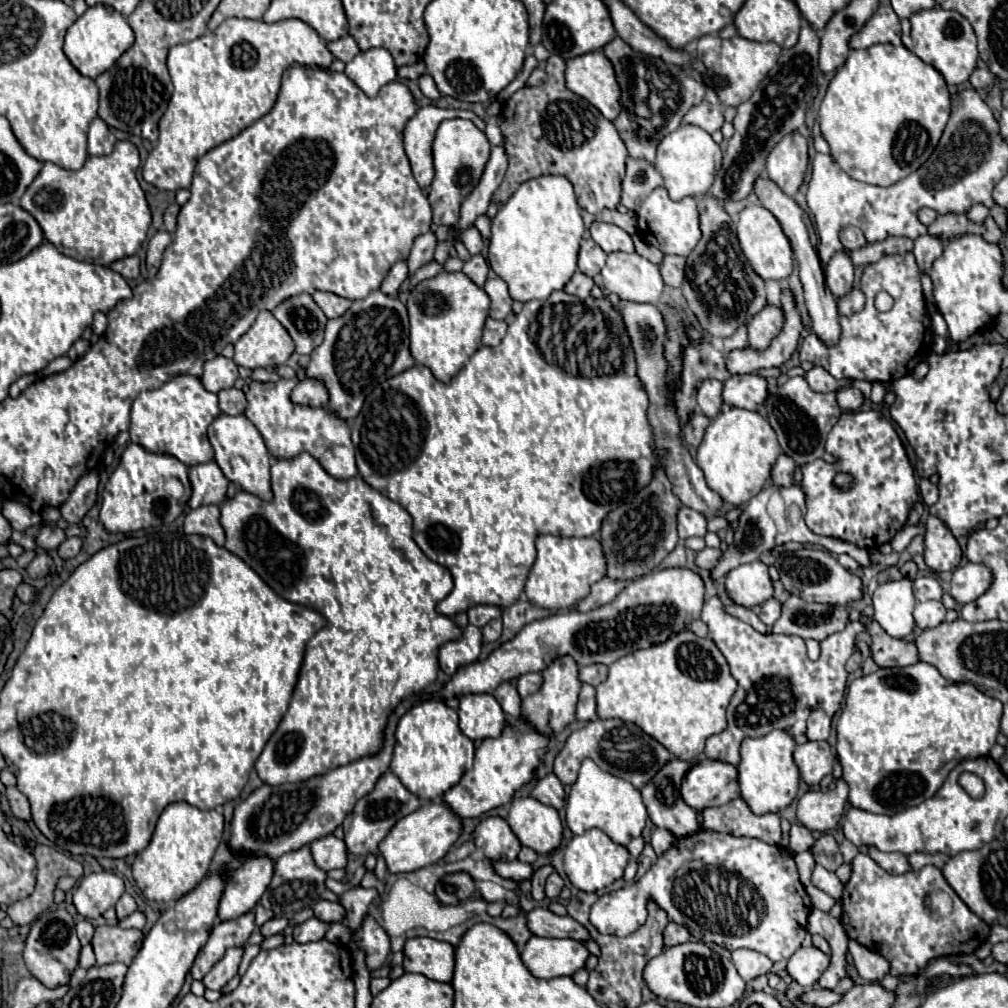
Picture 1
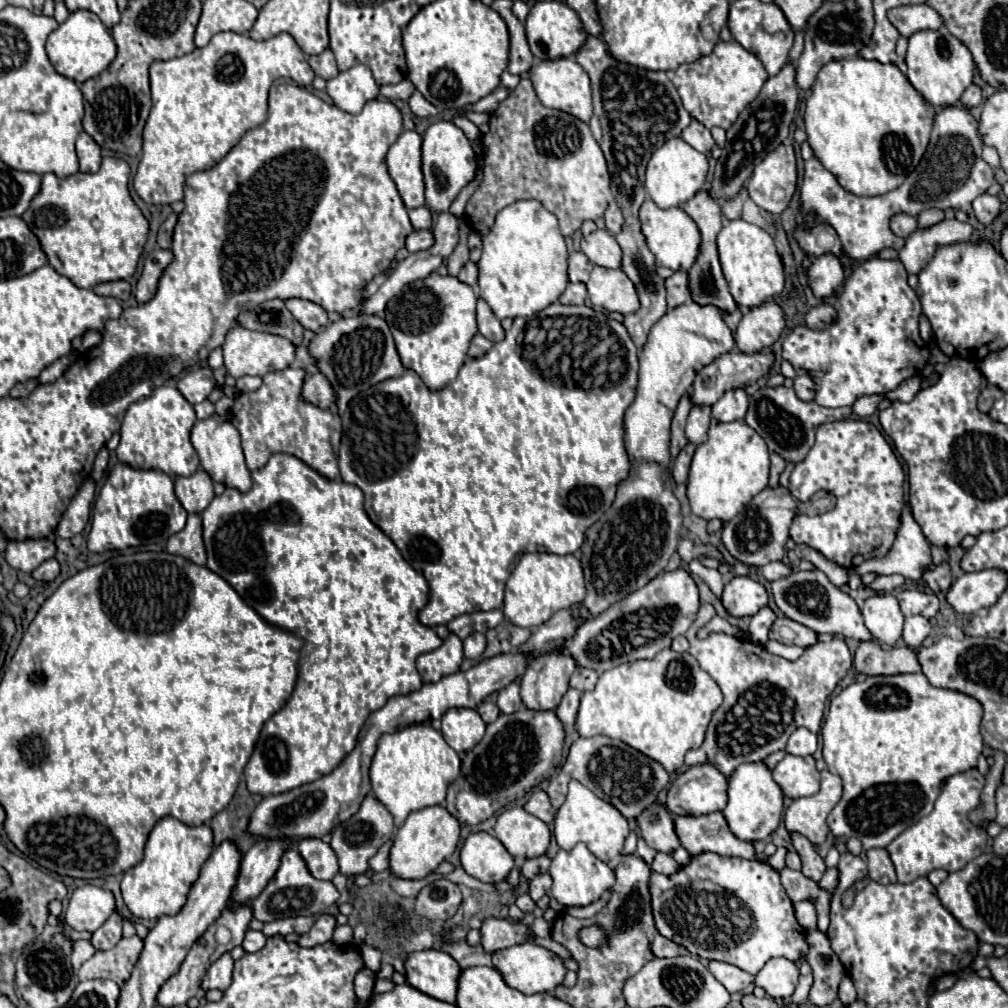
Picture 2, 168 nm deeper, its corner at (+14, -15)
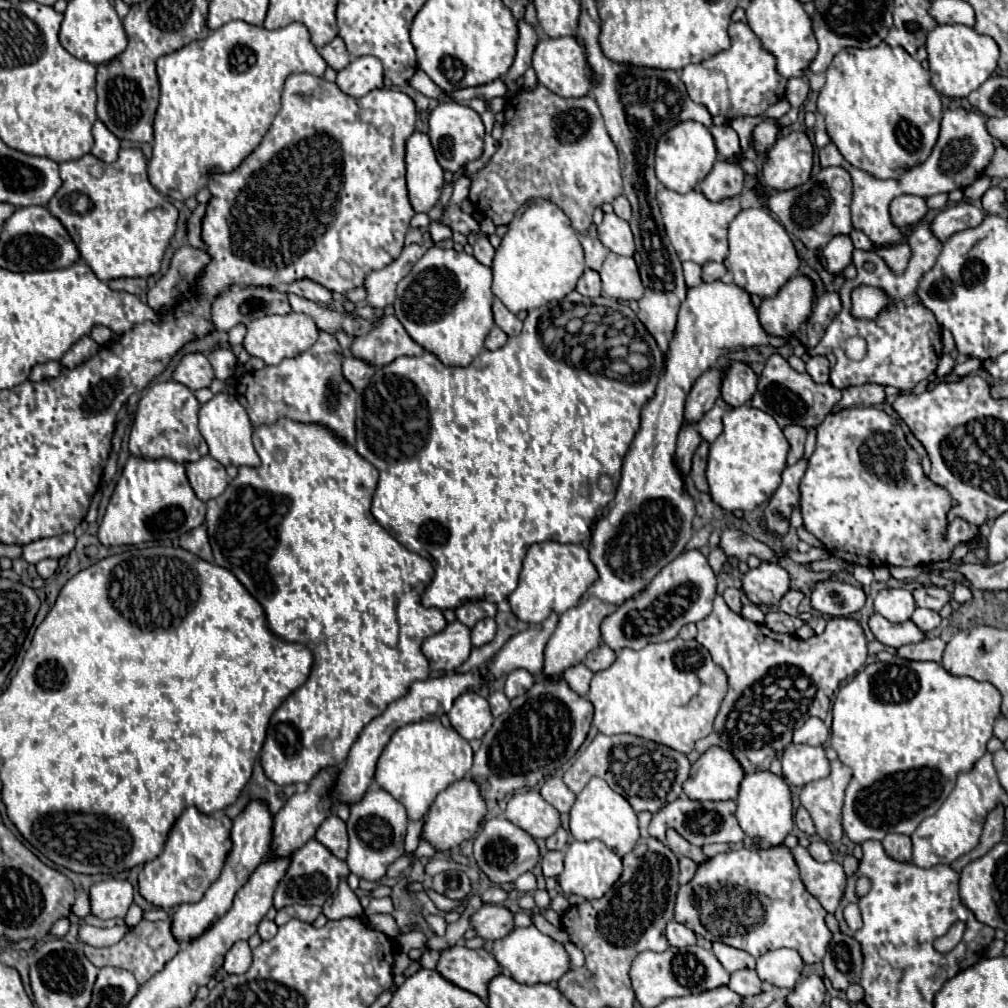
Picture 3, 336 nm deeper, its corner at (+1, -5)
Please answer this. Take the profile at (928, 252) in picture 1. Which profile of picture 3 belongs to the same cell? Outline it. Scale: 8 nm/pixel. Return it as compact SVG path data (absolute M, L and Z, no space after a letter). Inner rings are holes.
M959 202L959 204L949 204L945 210L941 210L933 222L931 222L931 232L945 242L949 236L953 236L955 232L967 230L967 228L975 228L983 222L985 212L975 208L969 202Z

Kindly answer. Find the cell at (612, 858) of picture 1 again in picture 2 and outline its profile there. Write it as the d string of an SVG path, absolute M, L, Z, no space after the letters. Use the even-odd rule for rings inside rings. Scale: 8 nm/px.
M578 844L572 850L560 850L552 860L548 872L552 876L552 896L562 906L588 906L596 902L602 892L610 890L616 882L614 870L602 860L598 860L584 844Z

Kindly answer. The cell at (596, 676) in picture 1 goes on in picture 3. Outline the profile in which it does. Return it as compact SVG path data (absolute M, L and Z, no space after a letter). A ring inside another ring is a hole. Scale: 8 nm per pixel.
M605 644L597 646L595 650L591 650L591 652L585 656L585 660L583 660L583 664L585 664L591 672L607 670L613 662L615 662L615 652L613 652L609 646L605 646Z

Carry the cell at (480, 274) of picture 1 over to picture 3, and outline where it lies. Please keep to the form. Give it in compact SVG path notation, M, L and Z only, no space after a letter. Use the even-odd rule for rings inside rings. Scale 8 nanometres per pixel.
M479 238L479 240L473 244L473 256L475 256L481 264L491 266L493 254L495 254L495 250L493 250L493 246L489 244L487 238Z

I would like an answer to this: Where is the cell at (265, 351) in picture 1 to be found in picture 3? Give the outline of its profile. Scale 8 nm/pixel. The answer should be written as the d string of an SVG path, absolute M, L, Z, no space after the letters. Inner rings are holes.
M285 314L285 316L269 316L269 318L257 318L247 326L247 334L243 340L243 348L249 352L249 356L261 358L265 364L279 364L283 358L293 358L301 352L305 352L313 342L317 340L319 330L311 316L307 314Z

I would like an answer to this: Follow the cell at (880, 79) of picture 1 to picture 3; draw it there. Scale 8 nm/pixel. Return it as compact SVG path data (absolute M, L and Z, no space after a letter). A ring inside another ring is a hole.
M879 44L875 48L843 48L829 64L827 82L817 98L817 110L825 118L827 134L841 156L855 168L875 178L899 178L907 170L923 164L931 154L941 124L941 98L929 82L929 72L905 50Z

